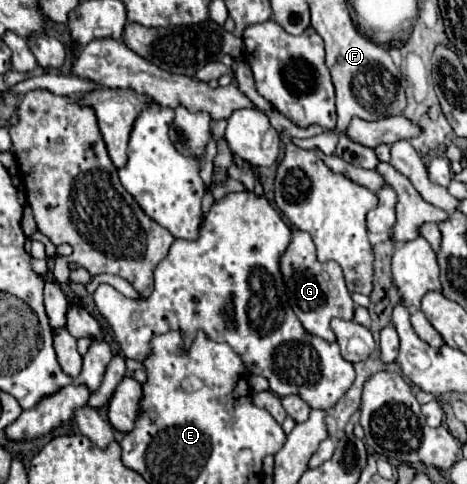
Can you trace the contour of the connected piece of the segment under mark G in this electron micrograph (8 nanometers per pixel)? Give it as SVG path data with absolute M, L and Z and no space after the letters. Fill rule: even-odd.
M291 230L291 242L285 254L281 256L279 270L289 292L289 304L297 314L297 318L301 320L303 328L315 336L321 336L327 342L335 342L335 334L329 326L331 318L337 316L343 320L351 320L355 310L355 302L351 300L351 294L345 286L339 264L319 262L311 236L303 230Z

